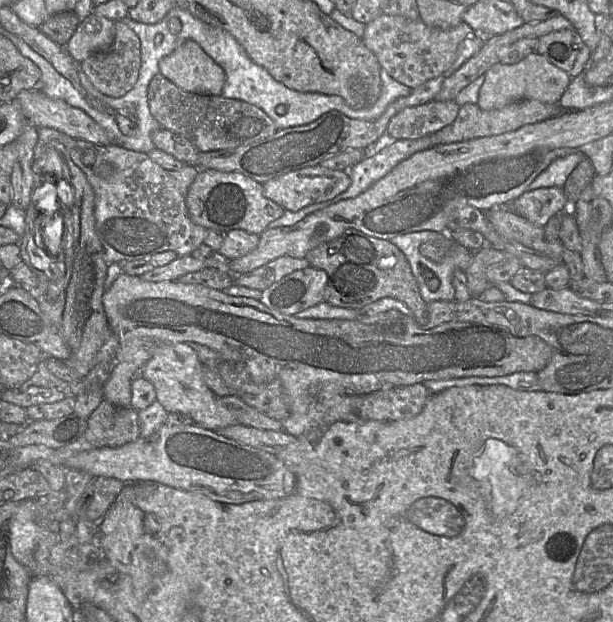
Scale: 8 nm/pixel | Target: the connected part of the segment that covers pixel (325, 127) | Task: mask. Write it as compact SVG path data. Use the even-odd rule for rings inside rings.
M473 34L466 37L459 44L456 59L448 70L412 89L410 95L396 99L375 120L352 119L338 111L331 111L309 124L278 130L275 134L248 145L233 149L200 152L194 167L198 169L215 169L221 172L240 172L258 183L264 184L292 171L319 165L323 160L350 149L365 149L387 131L392 117L402 109L434 100L445 79L476 55L485 42L486 37L484 36Z

